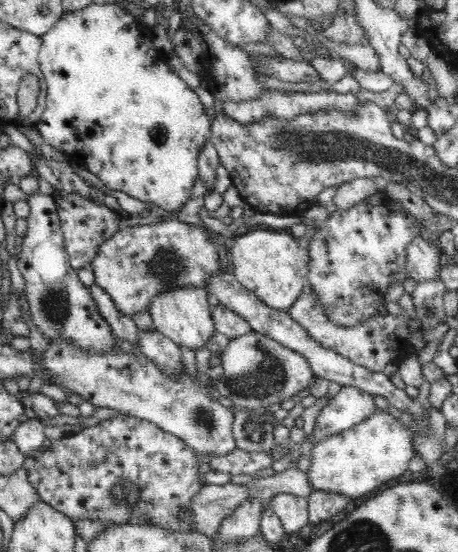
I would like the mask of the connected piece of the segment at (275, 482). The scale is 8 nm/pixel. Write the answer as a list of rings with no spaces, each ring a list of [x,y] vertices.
[[[298,468],[287,469],[283,473],[271,477],[263,477],[257,481],[257,496],[268,504],[270,498],[277,493],[291,493],[298,497],[309,498],[315,493],[315,485],[309,478],[309,473],[303,473]]]

